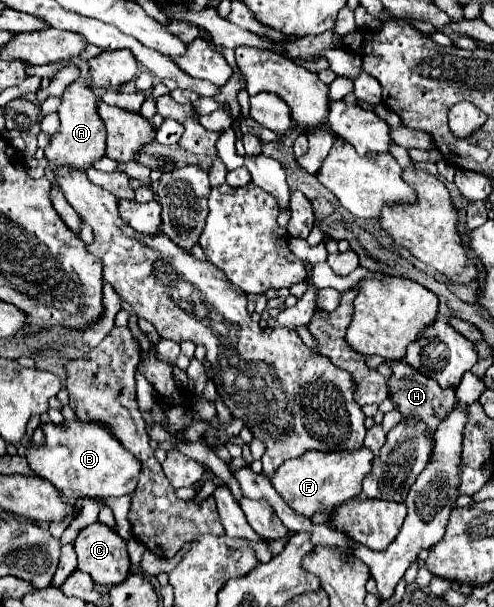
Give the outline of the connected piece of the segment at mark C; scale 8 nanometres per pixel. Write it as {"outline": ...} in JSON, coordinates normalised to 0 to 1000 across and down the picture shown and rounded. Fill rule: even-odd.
{"outline":[[[200,858],[156,881],[152,911],[160,937],[180,944],[196,964],[241,964],[265,937],[257,895]]]}

